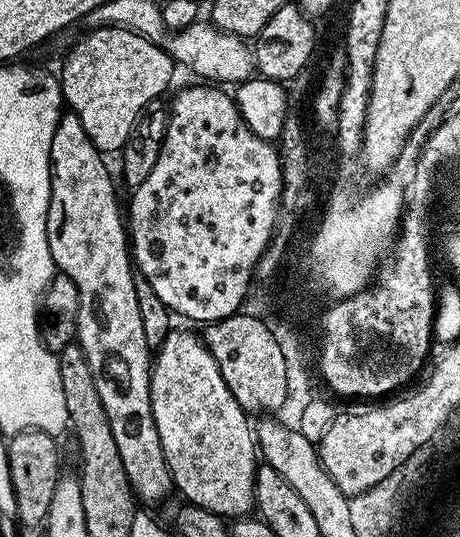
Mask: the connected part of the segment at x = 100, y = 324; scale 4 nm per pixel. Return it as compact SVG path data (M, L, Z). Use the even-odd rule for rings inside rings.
M71 112L62 113L59 124L55 128L55 136L51 136L51 152L49 153L49 171L51 172L51 200L47 208L47 248L53 257L53 265L60 273L65 274L79 292L79 308L77 309L77 333L75 342L81 346L85 353L87 364L90 365L91 375L95 380L95 387L99 392L99 397L103 402L103 409L107 412L108 423L111 424L111 433L115 436L116 447L123 458L124 471L127 480L132 487L134 495L142 502L161 502L168 496L169 490L174 489L173 477L167 468L167 460L163 456L163 444L159 444L159 432L155 428L155 416L151 416L151 392L149 391L149 371L151 369L151 349L147 344L147 339L143 336L143 320L139 317L139 300L135 300L135 284L133 276L135 273L134 263L131 261L131 243L127 237L127 222L123 217L123 206L117 203L117 190L113 187L113 178L109 175L109 170L105 167L102 151L91 144L91 136L83 129L83 123L79 116Z

